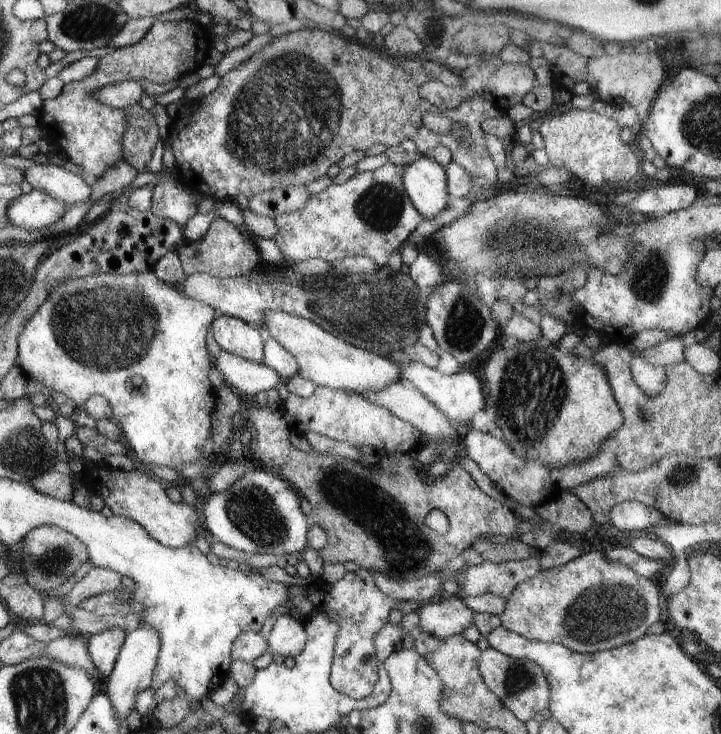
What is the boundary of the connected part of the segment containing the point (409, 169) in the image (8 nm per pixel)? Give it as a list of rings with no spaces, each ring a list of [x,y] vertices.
[[[419,156],[415,162],[407,164],[403,168],[401,180],[403,190],[423,220],[433,220],[447,208],[449,192],[445,168],[431,156]]]

